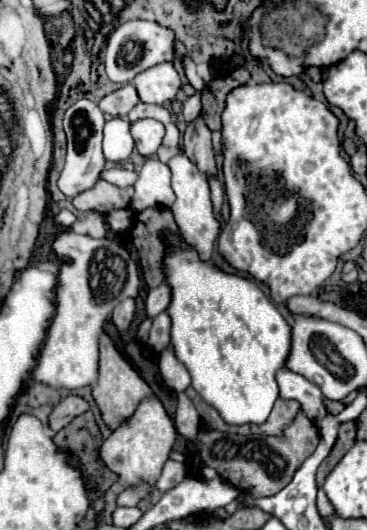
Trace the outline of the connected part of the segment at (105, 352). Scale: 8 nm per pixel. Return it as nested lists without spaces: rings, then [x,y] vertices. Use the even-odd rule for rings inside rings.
[[[101,333],[99,339],[101,349],[101,361],[99,361],[99,381],[93,387],[93,397],[103,413],[103,421],[109,425],[109,429],[115,429],[115,421],[119,417],[129,417],[135,411],[135,405],[143,401],[143,397],[151,395],[151,387],[139,377],[139,373],[131,367],[131,363],[117,351],[113,341],[107,337],[107,333]]]

